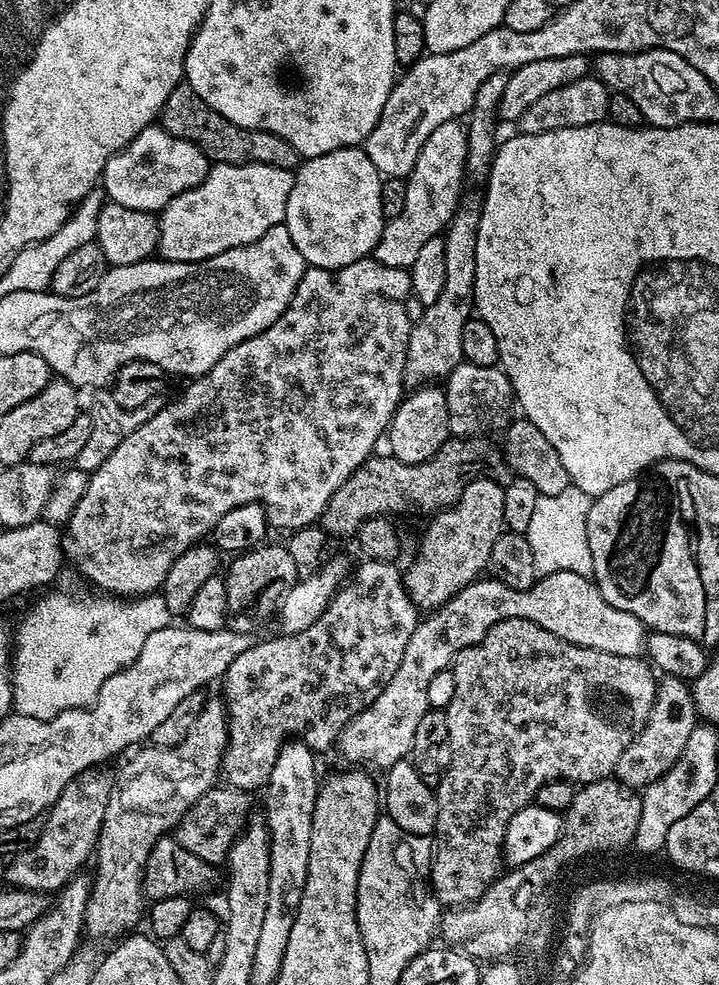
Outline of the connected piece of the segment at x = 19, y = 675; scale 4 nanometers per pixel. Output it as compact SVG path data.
M52 592L42 597L14 628L14 651L10 656L12 708L19 715L52 720L71 708L89 707L106 678L134 663L154 630L169 627L170 613L163 595L141 600L100 599L104 600Z

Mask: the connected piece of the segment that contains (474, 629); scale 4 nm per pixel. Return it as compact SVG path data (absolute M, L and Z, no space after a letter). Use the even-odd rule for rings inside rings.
M569 572L540 576L536 584L526 590L514 590L500 580L478 578L454 594L450 602L425 616L428 617L425 620L423 617L414 634L410 634L406 654L402 654L394 678L386 682L375 702L359 712L340 732L338 749L349 760L349 765L387 770L405 759L411 753L418 721L428 712L426 690L434 674L449 671L456 662L456 655L482 642L482 638L506 618L529 620L566 642L606 650L606 654L640 656L646 648L646 629L642 621L634 618L634 614L626 614L626 610L618 610L618 606L610 606L589 577Z

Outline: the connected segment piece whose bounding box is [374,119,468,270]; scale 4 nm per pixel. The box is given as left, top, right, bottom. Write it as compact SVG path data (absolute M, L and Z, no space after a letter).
M459 119L442 122L422 146L411 172L406 177L406 206L398 218L388 220L381 232L374 258L379 264L411 269L414 258L432 236L441 235L447 229L452 215L460 204L466 180L466 150L468 129Z

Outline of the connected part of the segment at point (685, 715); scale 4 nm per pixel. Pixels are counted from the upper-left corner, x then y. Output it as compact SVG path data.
M664 676L656 689L656 701L650 710L646 726L637 732L630 746L622 750L622 758L618 758L615 779L629 790L643 790L662 778L662 774L666 774L666 770L670 770L670 766L678 762L682 750L686 750L690 734L694 734L697 723L698 715L689 681Z

